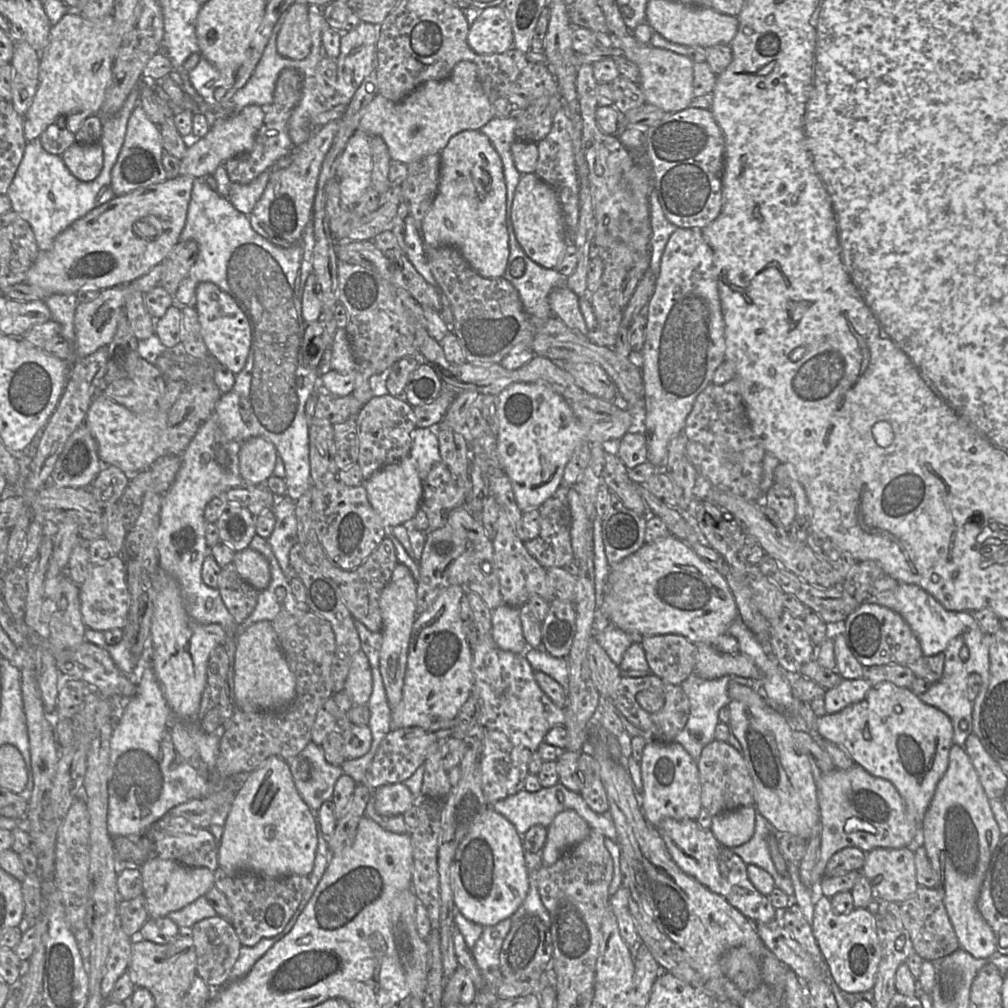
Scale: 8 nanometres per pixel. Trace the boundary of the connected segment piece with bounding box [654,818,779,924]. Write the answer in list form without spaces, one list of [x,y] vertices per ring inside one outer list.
[[[664,818],[654,828],[665,842],[678,868],[711,892],[723,897],[754,924],[779,924],[776,909],[757,891],[747,875],[747,865],[730,849],[720,844],[710,830],[701,829],[694,820]]]

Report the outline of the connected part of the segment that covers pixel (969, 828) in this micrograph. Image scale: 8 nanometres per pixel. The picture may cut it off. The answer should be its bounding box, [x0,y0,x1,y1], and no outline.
[920,743,1002,959]

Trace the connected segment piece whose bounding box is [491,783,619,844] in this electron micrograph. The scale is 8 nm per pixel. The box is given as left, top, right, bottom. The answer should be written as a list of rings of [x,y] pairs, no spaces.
[[[561,783],[549,788],[542,787],[534,793],[528,792],[525,789],[521,790],[514,795],[495,802],[491,805],[491,808],[508,819],[515,826],[520,836],[524,836],[528,829],[534,825],[542,825],[548,828],[558,813],[565,810],[574,810],[589,824],[591,829],[600,832],[605,837],[619,844],[611,812],[607,811],[602,814],[594,812],[579,793],[568,790]]]

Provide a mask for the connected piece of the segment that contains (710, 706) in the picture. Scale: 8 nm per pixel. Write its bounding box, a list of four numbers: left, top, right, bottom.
[674,673,732,762]

